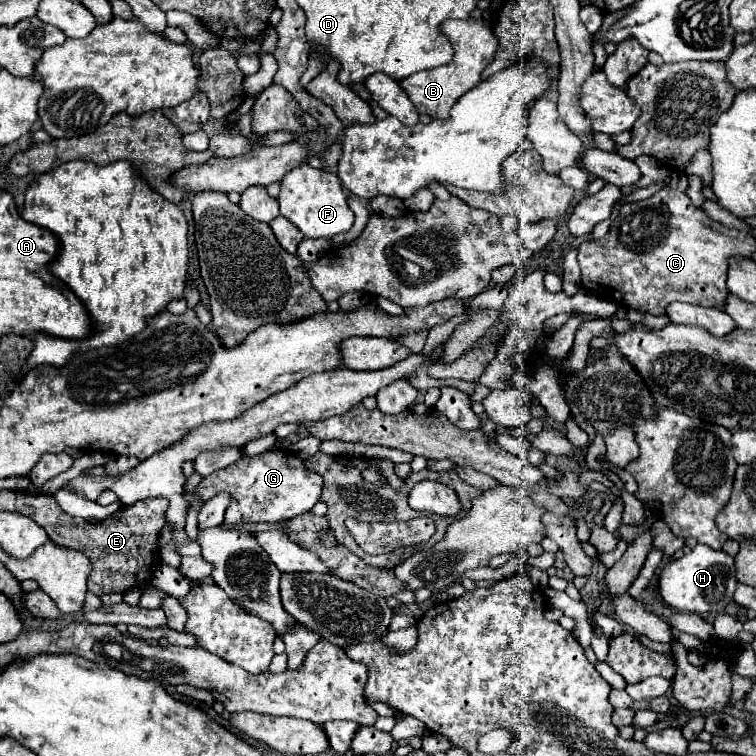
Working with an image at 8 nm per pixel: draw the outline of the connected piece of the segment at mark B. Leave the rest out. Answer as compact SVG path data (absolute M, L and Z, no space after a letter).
M476 19L444 21L444 33L448 35L448 39L454 47L454 59L448 65L440 65L440 67L428 69L428 71L418 71L400 81L400 87L408 93L410 101L416 105L418 113L422 113L422 115L426 113L426 115L438 117L438 119L448 119L454 103L482 81L480 73L492 63L494 53L498 49L498 39L496 39L492 27L484 21L476 21Z

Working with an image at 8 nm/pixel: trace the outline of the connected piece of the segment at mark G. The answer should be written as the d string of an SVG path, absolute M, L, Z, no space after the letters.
M270 449L254 457L244 457L230 467L204 477L198 487L198 493L204 501L214 497L218 491L228 491L232 495L224 523L276 523L312 511L322 495L322 479L318 473L304 467L304 459L300 455L292 451Z

